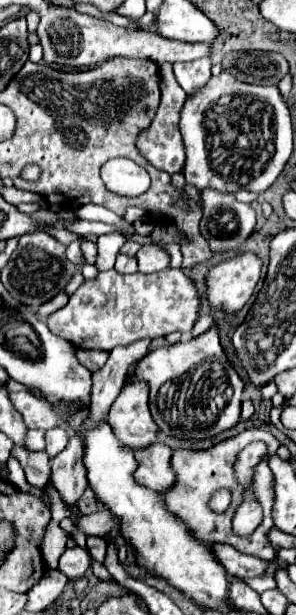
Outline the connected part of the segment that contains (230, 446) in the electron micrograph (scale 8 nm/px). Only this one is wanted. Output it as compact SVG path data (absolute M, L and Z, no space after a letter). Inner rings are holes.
M246 429L244 433L240 433L228 441L222 441L206 451L174 451L170 465L172 465L172 471L176 473L176 483L168 491L164 491L162 497L164 497L166 509L172 515L176 515L180 521L184 521L188 525L188 529L194 531L196 539L200 539L204 543L228 543L228 545L236 547L240 553L256 555L266 561L274 561L276 549L268 541L268 531L270 531L270 515L268 513L272 513L272 505L274 505L274 479L272 479L272 471L266 463L260 463L256 467L256 475L254 475L256 497L264 505L264 519L262 519L260 527L256 529L256 533L252 533L250 537L238 537L232 533L232 515L234 515L236 505L240 503L240 487L238 487L236 479L232 479L232 463L236 461L236 453L242 451L252 441L264 441L268 445L270 455L274 455L276 449L280 447L278 439L272 433L262 431L262 429ZM218 489L232 489L232 503L224 513L214 513L208 507L210 497Z

